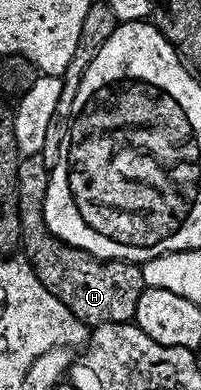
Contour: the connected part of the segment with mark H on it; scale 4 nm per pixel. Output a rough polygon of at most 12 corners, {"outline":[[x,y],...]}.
{"outline":[[19,165],[24,258],[80,323],[133,319],[140,266],[96,259],[45,224],[49,170]]}

